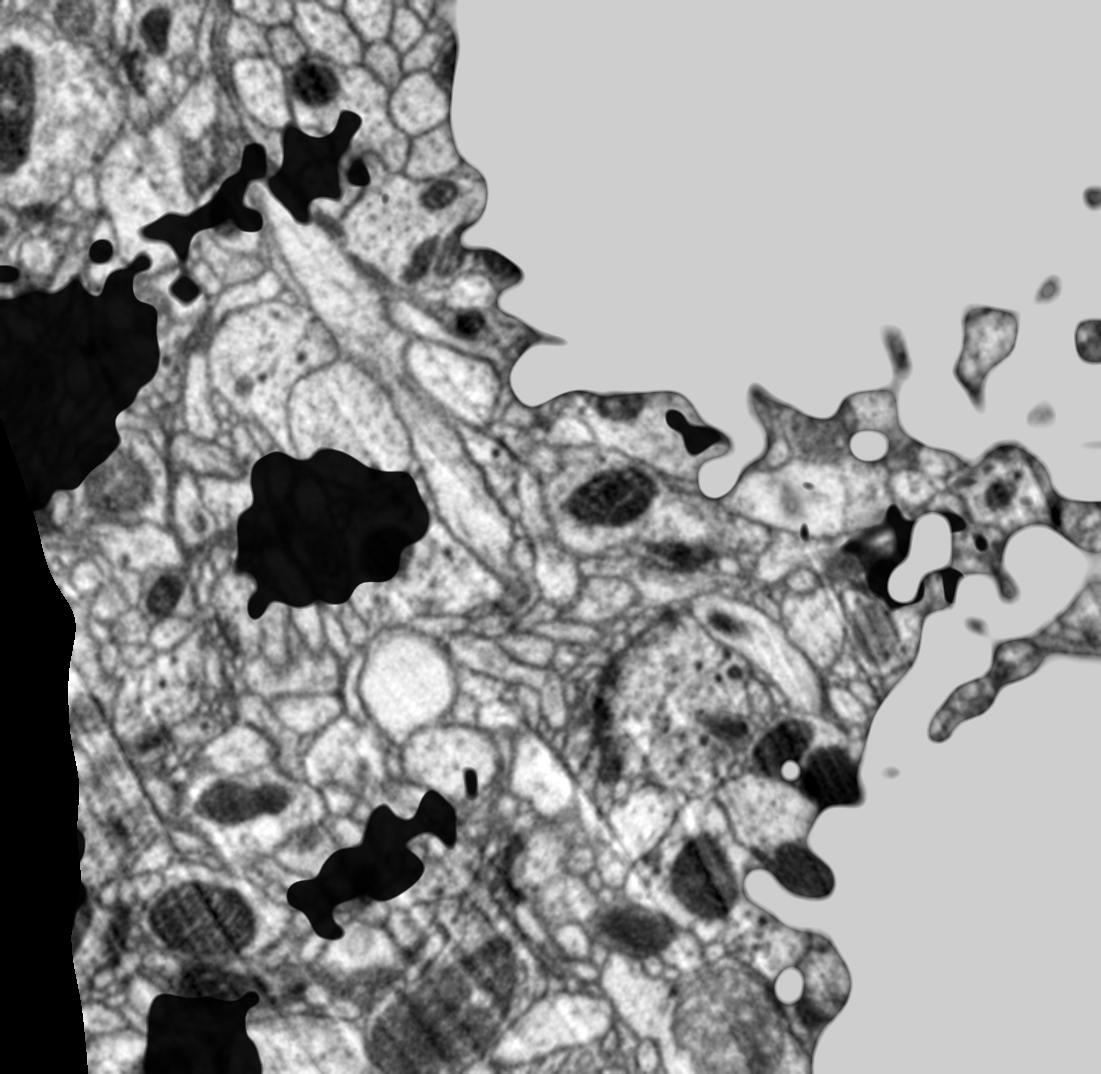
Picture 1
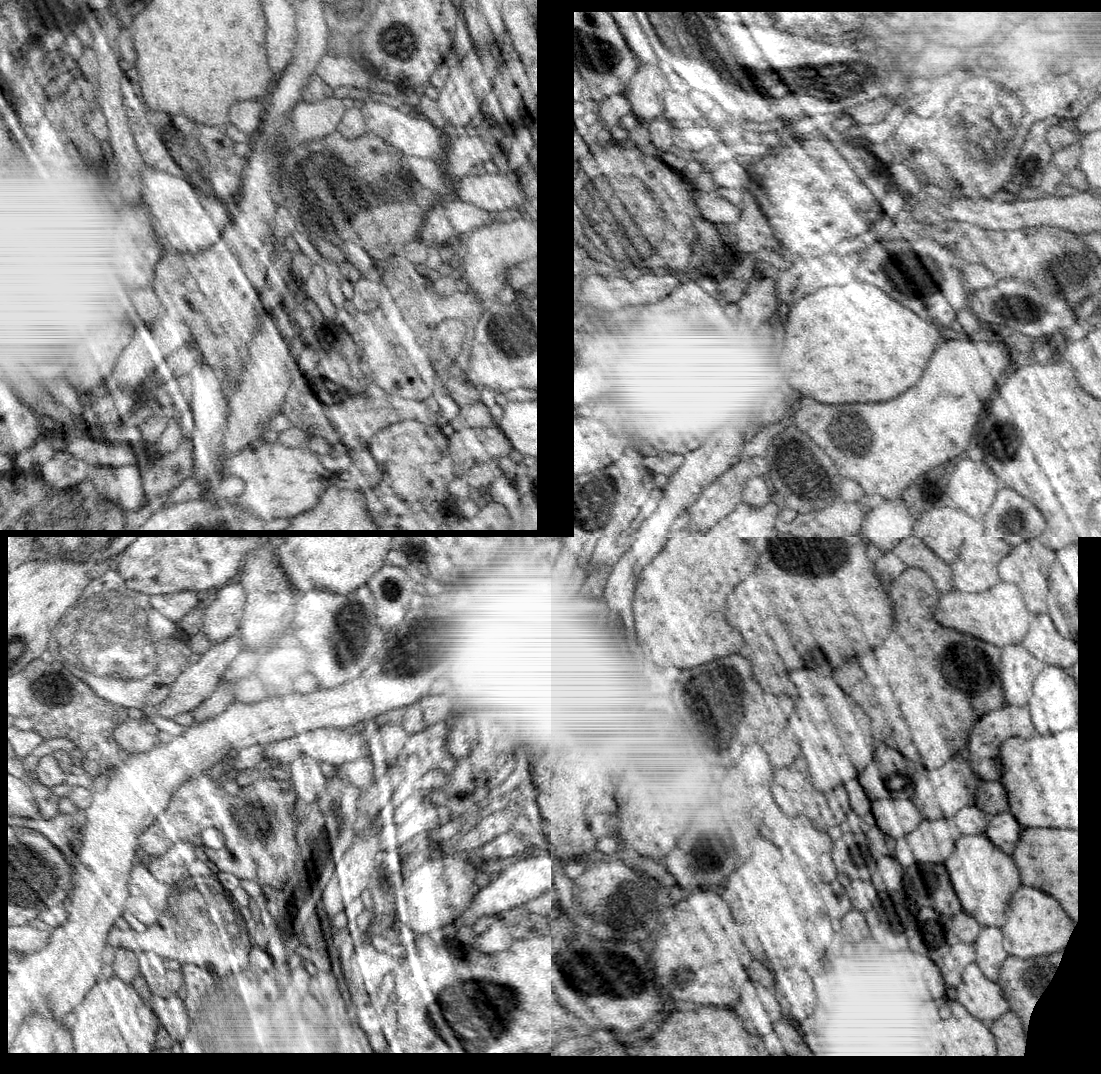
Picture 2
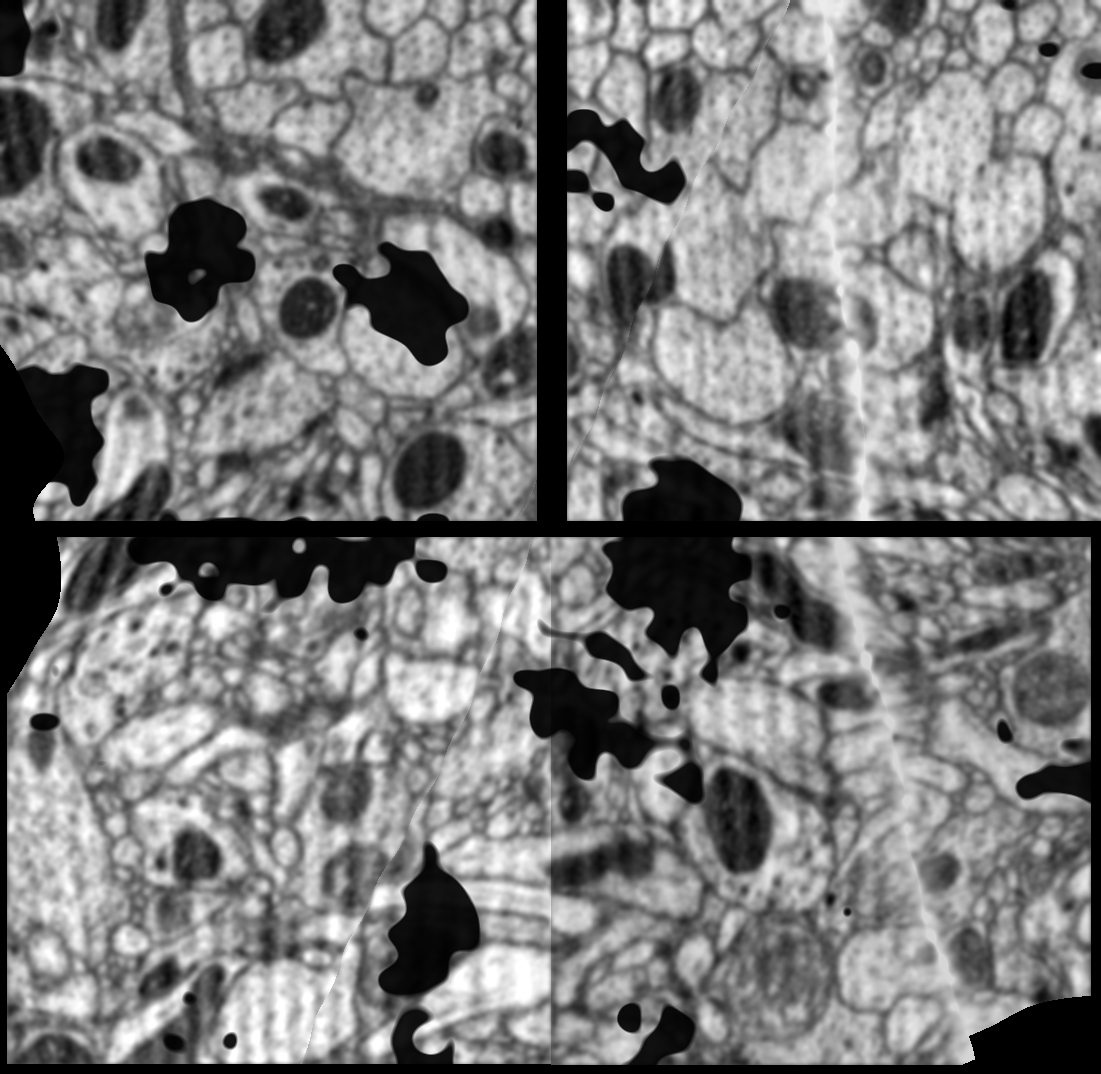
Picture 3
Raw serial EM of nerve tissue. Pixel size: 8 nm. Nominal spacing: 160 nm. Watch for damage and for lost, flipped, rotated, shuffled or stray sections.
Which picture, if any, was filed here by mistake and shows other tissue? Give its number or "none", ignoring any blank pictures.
none

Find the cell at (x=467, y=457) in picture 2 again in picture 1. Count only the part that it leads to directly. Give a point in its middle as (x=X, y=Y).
(x=527, y=649)

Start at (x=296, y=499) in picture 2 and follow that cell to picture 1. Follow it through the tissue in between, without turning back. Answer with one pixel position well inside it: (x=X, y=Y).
(x=641, y=819)

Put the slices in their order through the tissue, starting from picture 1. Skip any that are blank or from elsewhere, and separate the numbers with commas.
1, 3, 2

